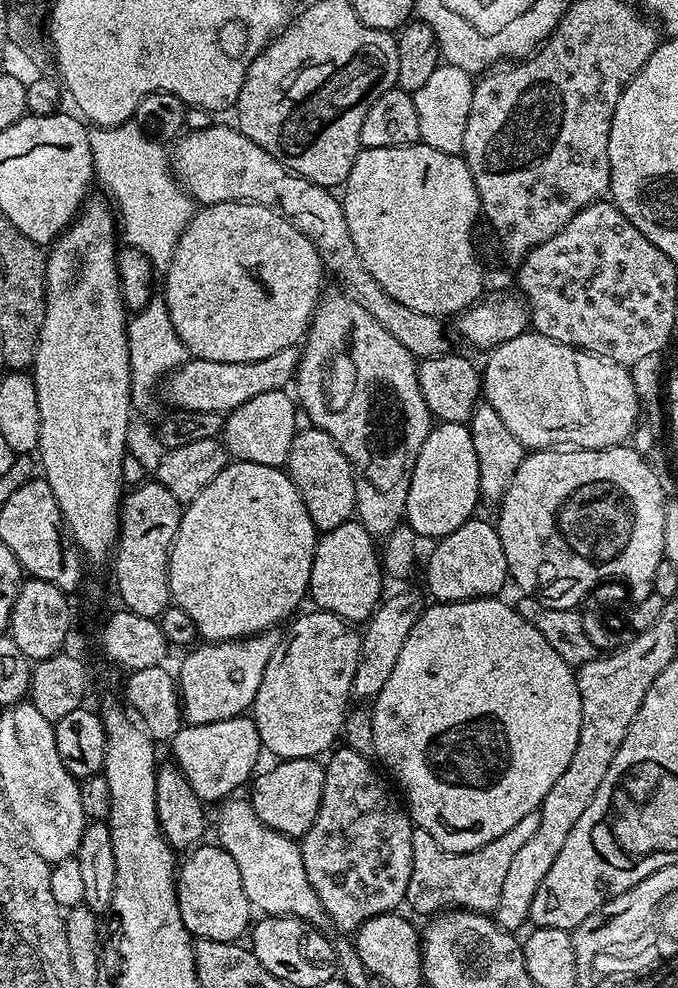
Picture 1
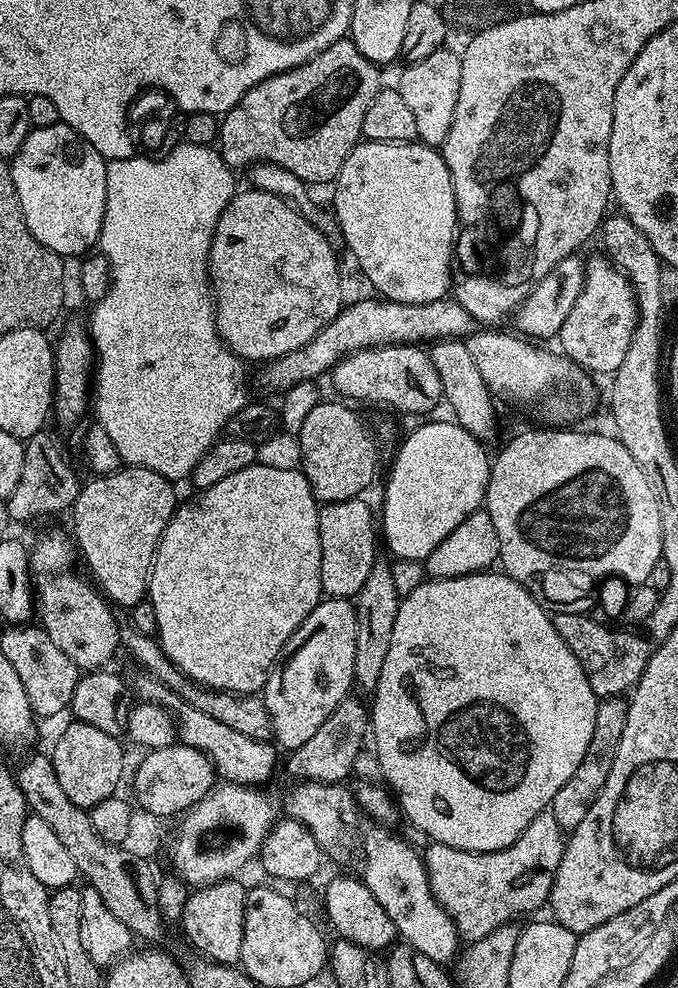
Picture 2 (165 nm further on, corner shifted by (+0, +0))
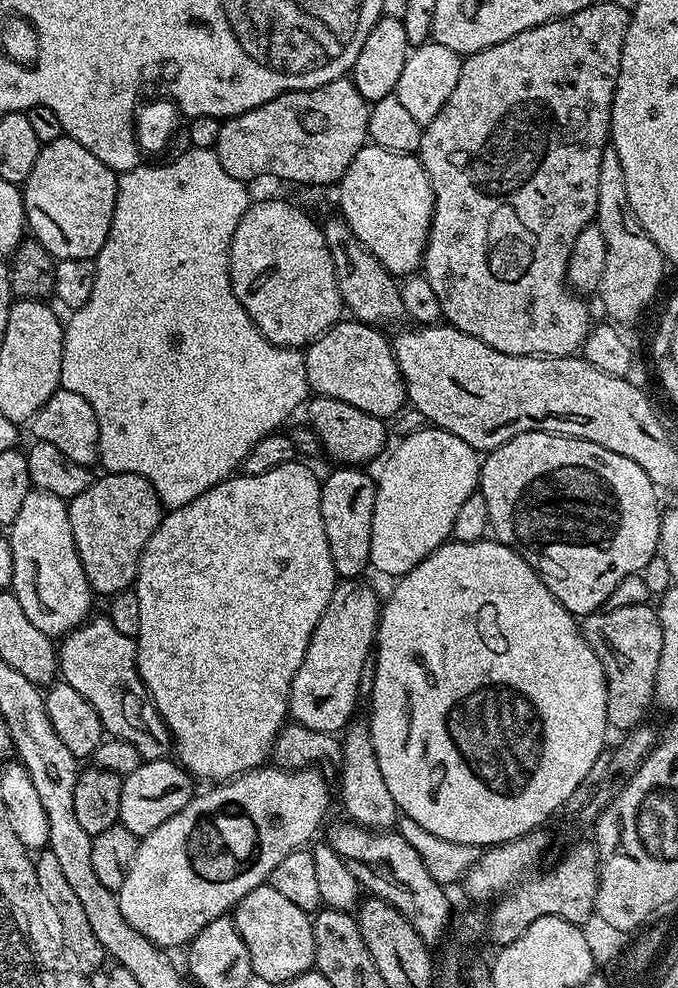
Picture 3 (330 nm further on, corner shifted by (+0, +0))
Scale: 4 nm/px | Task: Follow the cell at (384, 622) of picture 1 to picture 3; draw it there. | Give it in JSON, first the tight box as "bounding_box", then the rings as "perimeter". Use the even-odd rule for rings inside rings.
{"bounding_box":[118,766,328,950],"perimeter":[[[261,766],[252,772],[243,772],[241,776],[236,776],[232,780],[217,783],[209,787],[212,789],[202,793],[201,796],[200,793],[193,795],[191,802],[182,806],[182,810],[174,814],[174,818],[166,818],[162,826],[158,826],[140,840],[138,850],[134,854],[134,862],[130,862],[128,867],[126,882],[122,882],[122,886],[118,889],[122,918],[126,918],[126,922],[130,922],[130,926],[138,934],[145,936],[157,948],[173,950],[172,948],[178,947],[179,944],[180,947],[187,945],[188,941],[193,940],[200,933],[202,926],[214,922],[214,918],[229,915],[243,896],[250,894],[250,890],[267,881],[268,875],[274,870],[274,866],[278,866],[278,862],[282,862],[282,858],[286,858],[292,852],[301,851],[307,845],[304,843],[319,830],[320,823],[328,812],[328,784],[320,772],[323,771],[316,768],[300,768],[296,772],[287,772],[275,766]]]}

